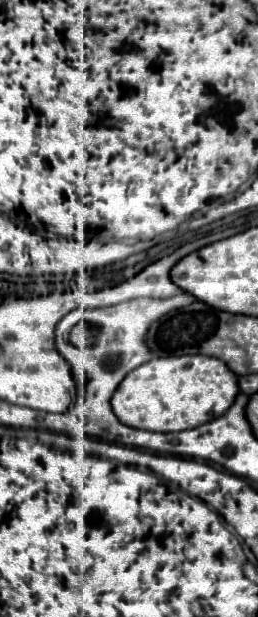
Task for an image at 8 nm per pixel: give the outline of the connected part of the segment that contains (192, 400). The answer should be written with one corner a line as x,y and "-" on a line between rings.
157,357
131,371
111,399
113,411
123,425
147,431
185,431
223,415
239,393
237,375
215,357

